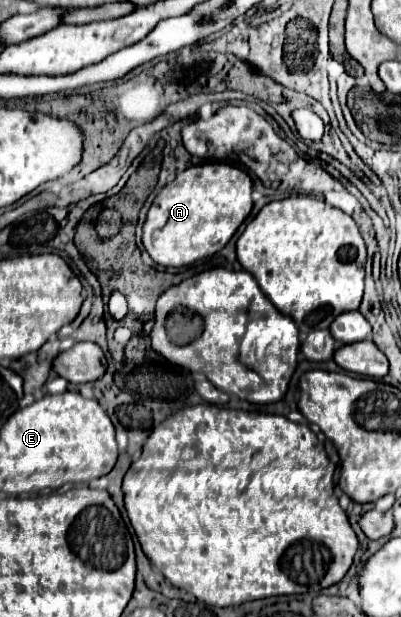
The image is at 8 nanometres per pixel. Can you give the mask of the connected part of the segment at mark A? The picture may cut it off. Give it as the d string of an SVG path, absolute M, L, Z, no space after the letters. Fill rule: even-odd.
M202 163L182 171L154 199L142 243L154 263L184 267L218 253L252 211L252 179L230 163Z

